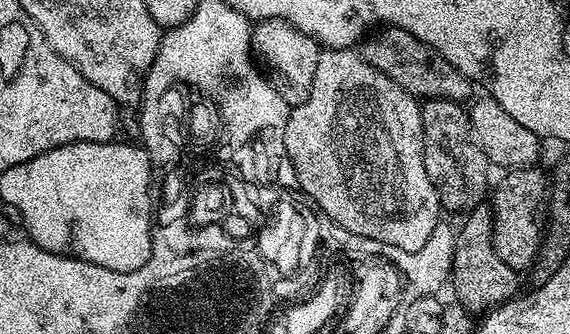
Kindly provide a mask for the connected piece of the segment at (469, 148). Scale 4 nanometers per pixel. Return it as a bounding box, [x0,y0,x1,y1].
[420,99,490,213]

